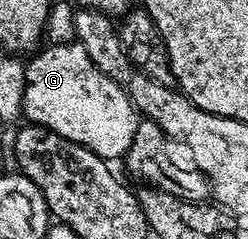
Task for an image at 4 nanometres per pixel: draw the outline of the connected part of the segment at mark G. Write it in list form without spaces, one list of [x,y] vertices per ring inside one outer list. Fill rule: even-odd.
[[[76,41],[53,45],[40,51],[38,50],[33,55],[36,56],[25,65],[24,95],[21,103],[24,118],[30,124],[44,126],[62,138],[69,139],[70,142],[83,145],[103,160],[120,160],[126,156],[141,120],[127,93],[121,88],[114,87],[110,78],[101,72],[86,54],[85,47],[81,47]]]

